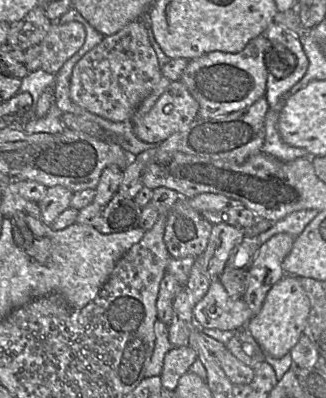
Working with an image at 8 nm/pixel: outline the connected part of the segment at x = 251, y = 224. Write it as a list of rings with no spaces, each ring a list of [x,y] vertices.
[[[243,205],[229,209],[202,211],[201,215],[212,225],[228,224],[249,237],[257,237],[275,223],[256,215]]]

